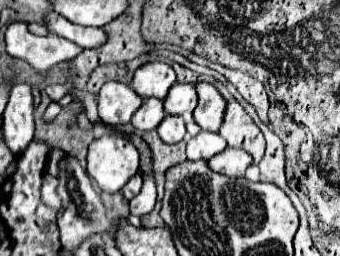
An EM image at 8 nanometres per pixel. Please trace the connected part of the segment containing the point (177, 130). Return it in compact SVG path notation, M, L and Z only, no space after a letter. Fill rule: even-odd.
M165 116L163 122L159 124L157 132L159 132L161 140L167 142L167 144L175 144L175 142L183 140L185 134L187 134L185 122L183 122L181 116Z

